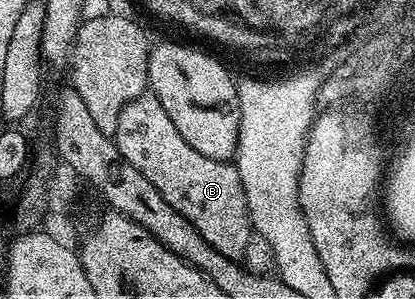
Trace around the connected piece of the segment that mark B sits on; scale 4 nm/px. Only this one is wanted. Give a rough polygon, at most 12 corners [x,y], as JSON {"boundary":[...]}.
{"boundary":[[161,100],[121,108],[121,156],[226,258],[253,227],[238,166],[193,148]]}

